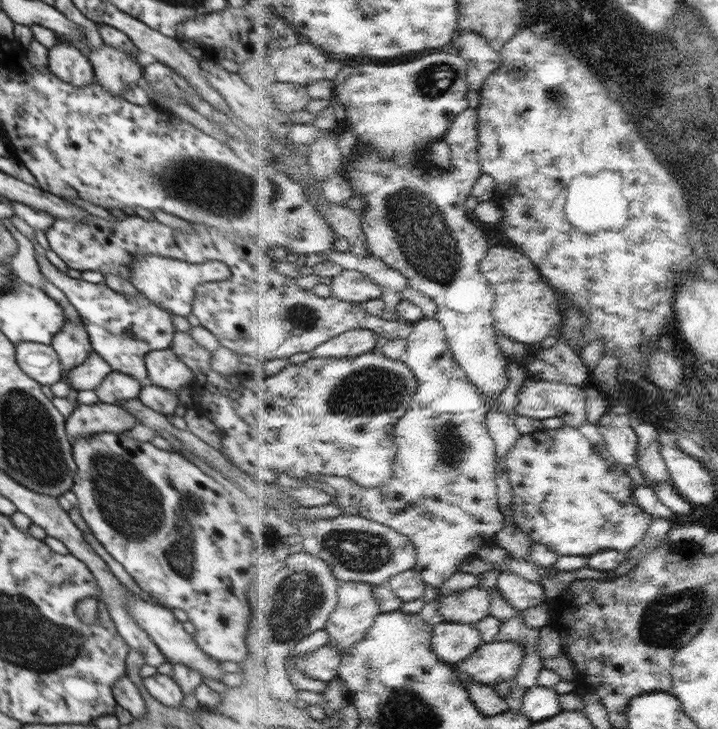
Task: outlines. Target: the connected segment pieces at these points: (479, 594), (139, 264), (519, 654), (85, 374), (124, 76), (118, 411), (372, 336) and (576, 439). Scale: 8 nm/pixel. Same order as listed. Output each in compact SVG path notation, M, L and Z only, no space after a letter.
M474 587L465 591L456 591L440 602L439 611L446 621L478 625L493 614L491 590Z
M140 254L136 256L134 264L130 264L132 286L141 292L156 306L168 310L171 314L188 316L192 313L192 303L196 294L196 285L210 281L221 281L228 275L227 265L220 261L206 261L205 263L188 263L168 256L154 256L154 254Z
M522 641L486 642L469 659L458 663L456 669L464 680L476 677L476 681L493 686L512 682L524 666L526 652L528 647Z
M92 351L80 366L68 370L65 378L78 391L94 390L112 371L106 360Z
M103 43L102 47L90 50L90 60L95 82L112 95L124 97L124 87L138 84L138 79L143 76L142 66L137 58L106 43Z
M79 404L65 420L65 432L71 441L100 432L126 433L139 424L139 418L112 404Z
M355 328L336 336L316 348L318 357L357 357L374 351L380 342L380 333L368 328Z
M565 425L558 430L547 430L536 432L535 434L523 435L518 442L518 445L509 454L507 460L508 464L508 477L510 484L513 487L513 500L512 509L515 521L523 528L528 534L531 535L533 540L538 544L546 544L553 550L556 550L561 556L593 556L606 550L620 550L621 552L630 552L633 548L636 548L640 542L644 542L644 538L648 536L652 524L654 524L654 515L644 512L642 508L637 504L634 504L634 480L627 472L626 467L618 462L611 462L604 458L602 454L596 452L596 446L590 438L582 432L581 429L570 427Z

